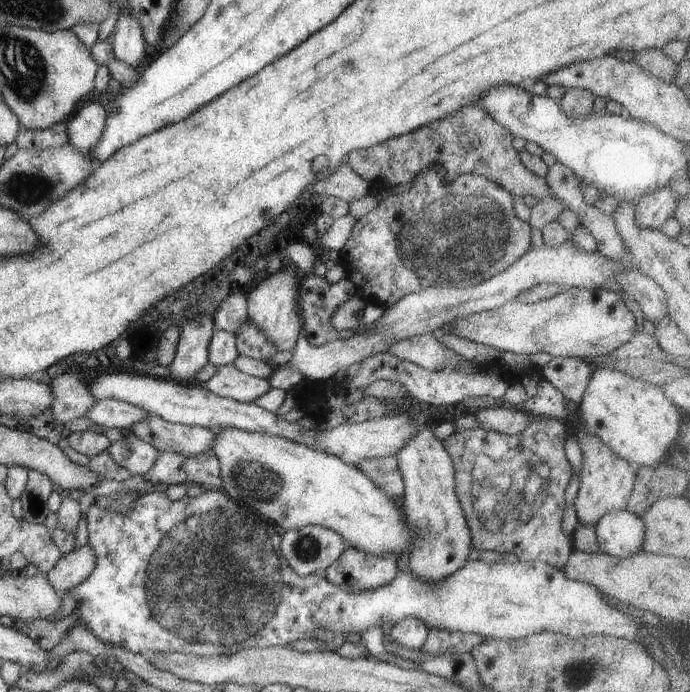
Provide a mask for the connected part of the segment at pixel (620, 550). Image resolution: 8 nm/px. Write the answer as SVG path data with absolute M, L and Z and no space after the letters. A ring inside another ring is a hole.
M618 508L606 512L596 522L595 531L599 550L622 560L642 550L646 528L642 517Z

